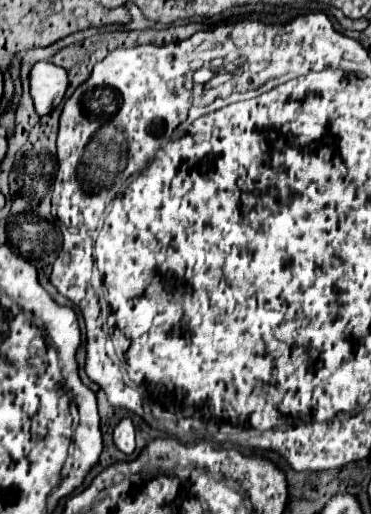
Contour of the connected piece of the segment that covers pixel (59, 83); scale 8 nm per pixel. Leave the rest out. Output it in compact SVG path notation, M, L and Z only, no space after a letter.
M38 61L30 69L30 97L36 113L48 115L64 97L68 75L62 67L50 61Z

